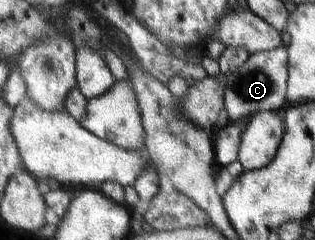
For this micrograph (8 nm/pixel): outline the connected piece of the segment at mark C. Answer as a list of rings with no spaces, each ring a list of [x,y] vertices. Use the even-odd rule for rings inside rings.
[[[279,46],[270,52],[252,53],[236,72],[215,76],[224,91],[224,108],[232,123],[242,124],[259,112],[282,113],[287,105],[288,51],[287,46]]]

